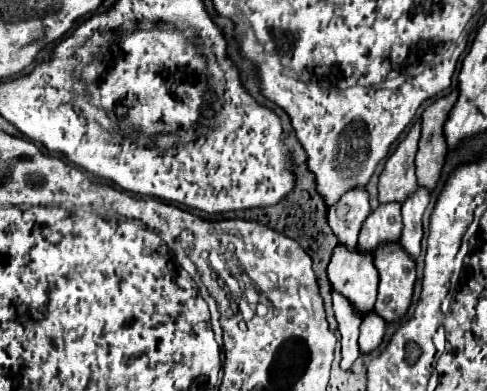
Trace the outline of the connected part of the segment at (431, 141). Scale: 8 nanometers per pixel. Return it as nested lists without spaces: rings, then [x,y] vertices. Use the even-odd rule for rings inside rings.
[[[452,90],[448,96],[438,98],[422,112],[422,138],[416,154],[416,176],[418,184],[434,190],[440,178],[444,156],[448,152],[444,124],[452,106],[456,104],[458,90]]]

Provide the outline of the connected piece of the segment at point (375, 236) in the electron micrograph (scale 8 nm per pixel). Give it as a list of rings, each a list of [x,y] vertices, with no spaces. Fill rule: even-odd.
[[[380,204],[370,212],[362,224],[358,246],[366,252],[374,252],[380,242],[396,242],[402,232],[400,204]]]

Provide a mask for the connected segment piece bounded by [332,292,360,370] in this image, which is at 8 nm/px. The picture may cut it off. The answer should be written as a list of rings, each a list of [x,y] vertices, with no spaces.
[[[332,292],[332,302],[334,302],[334,314],[338,320],[338,330],[342,334],[342,370],[348,370],[352,362],[358,358],[358,326],[360,326],[360,316],[350,308],[350,300],[344,296],[338,296],[338,292]]]

